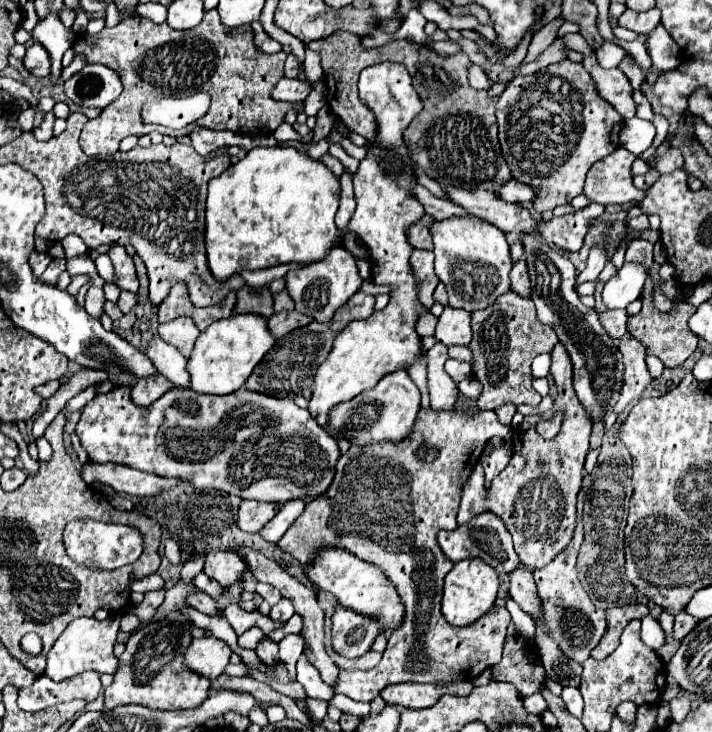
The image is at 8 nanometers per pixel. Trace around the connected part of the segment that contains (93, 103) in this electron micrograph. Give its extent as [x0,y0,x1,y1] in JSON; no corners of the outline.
[65,63,123,107]

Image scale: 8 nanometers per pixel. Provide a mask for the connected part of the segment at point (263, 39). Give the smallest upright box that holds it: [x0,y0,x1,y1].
[251,21,283,53]

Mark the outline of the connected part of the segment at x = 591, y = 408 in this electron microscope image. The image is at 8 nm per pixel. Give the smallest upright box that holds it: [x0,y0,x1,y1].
[523,235,623,421]

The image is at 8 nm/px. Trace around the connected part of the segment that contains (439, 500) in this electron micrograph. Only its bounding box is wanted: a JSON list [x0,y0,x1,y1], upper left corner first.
[277,409,511,701]

